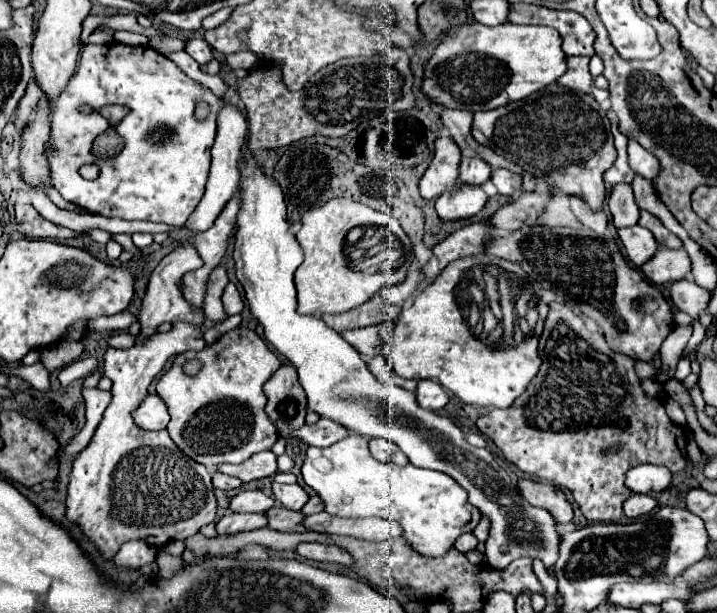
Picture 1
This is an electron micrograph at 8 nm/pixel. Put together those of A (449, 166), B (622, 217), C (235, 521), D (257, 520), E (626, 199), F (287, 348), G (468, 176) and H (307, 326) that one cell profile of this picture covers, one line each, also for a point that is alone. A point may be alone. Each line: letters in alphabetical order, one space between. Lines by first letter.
A
B E
C D
F H
G

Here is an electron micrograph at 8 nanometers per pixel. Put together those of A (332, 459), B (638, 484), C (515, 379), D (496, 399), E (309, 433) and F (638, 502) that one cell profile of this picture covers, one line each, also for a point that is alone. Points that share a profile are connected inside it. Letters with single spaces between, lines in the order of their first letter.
A
B
C D
E
F

